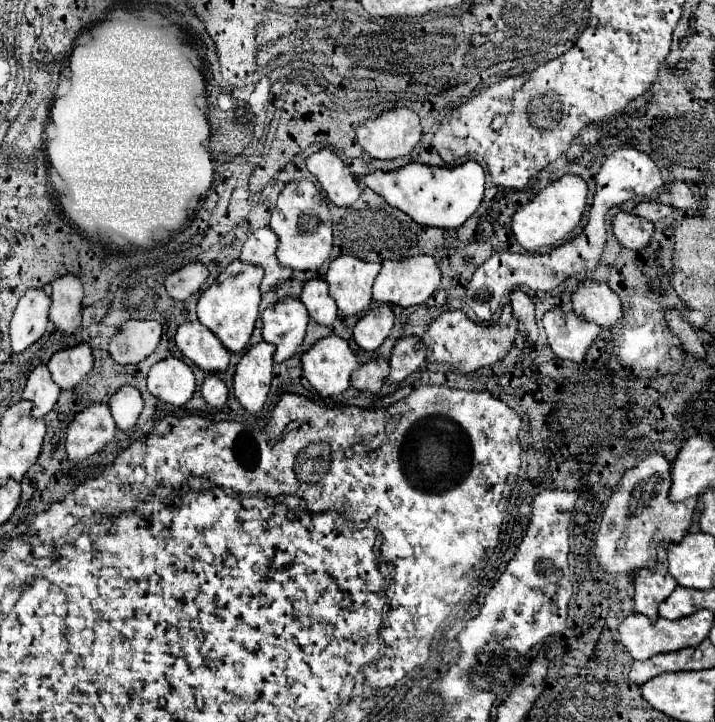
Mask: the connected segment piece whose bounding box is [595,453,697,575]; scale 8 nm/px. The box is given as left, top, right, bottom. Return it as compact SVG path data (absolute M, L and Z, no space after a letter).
M647 455L637 467L625 471L621 483L609 497L609 505L599 525L595 557L599 565L611 573L635 573L641 567L653 567L657 559L657 545L669 545L681 541L691 525L691 517L697 499L685 499L685 503L673 503L669 499L671 487L671 463L659 455Z

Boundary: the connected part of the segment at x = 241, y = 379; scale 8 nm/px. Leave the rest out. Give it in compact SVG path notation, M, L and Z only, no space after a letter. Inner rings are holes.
M265 341L255 343L249 347L249 351L241 357L241 361L235 367L235 397L251 413L259 413L267 399L273 377L273 353L273 345Z

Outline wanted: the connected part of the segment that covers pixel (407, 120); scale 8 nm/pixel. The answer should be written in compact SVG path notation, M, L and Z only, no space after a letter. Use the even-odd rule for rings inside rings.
M393 107L355 127L359 145L375 159L409 155L421 139L421 123L409 107Z

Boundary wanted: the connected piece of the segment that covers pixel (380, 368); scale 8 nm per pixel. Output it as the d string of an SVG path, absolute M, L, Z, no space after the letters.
M369 361L363 363L357 371L351 375L351 385L361 391L371 391L377 393L389 375L389 363L387 361Z

